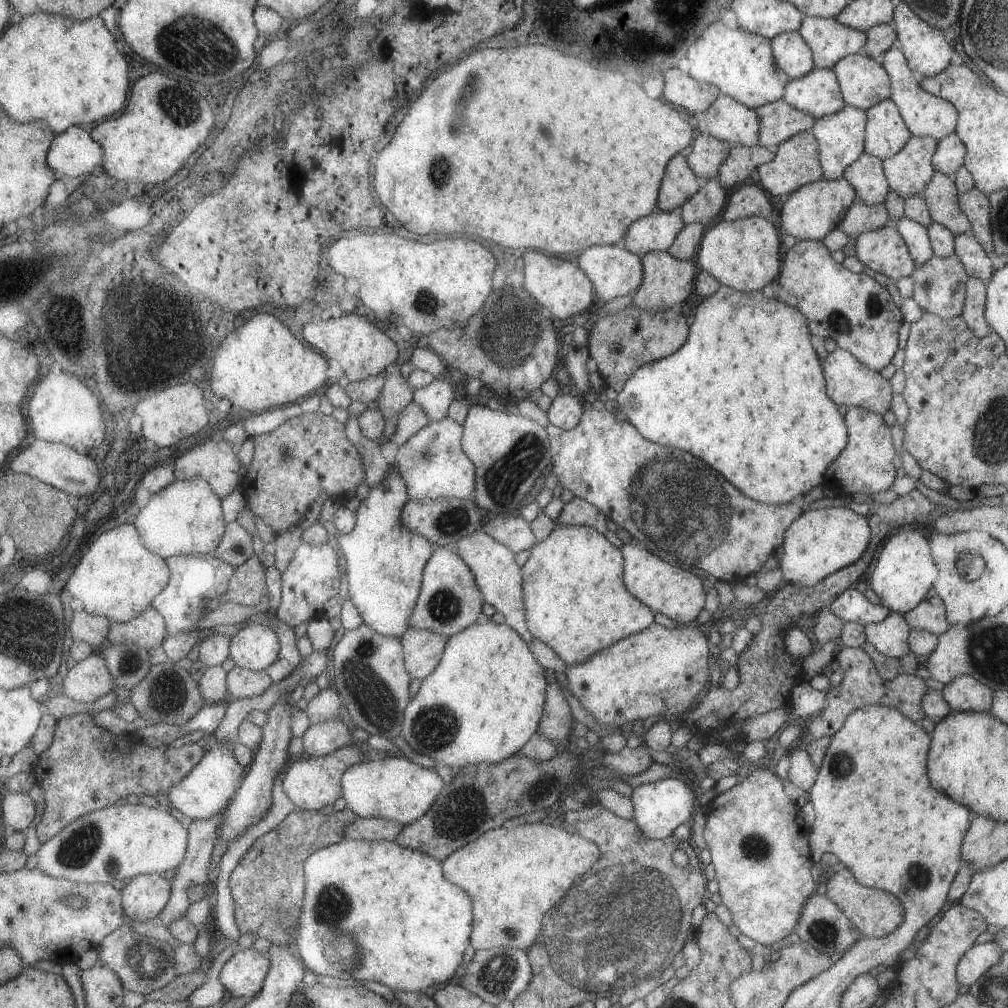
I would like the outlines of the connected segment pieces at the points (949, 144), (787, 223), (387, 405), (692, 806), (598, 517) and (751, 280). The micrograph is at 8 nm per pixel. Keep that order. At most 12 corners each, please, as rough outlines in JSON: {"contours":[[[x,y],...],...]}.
{"contours":[[[954,133],[937,141],[932,167],[952,178],[966,148]],[[844,177],[789,192],[781,226],[799,241],[821,241],[856,192]],[[399,373],[387,376],[377,401],[386,418],[381,443],[392,440],[413,392]],[[681,778],[632,788],[633,820],[662,839],[689,823],[698,795]],[[573,497],[555,522],[588,526],[604,534],[605,515],[586,500]],[[771,219],[721,221],[699,269],[744,293],[775,282],[783,246]]]}

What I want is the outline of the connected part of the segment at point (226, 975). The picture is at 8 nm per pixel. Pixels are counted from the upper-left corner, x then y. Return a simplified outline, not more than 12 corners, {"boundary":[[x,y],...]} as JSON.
{"boundary":[[240,949],[220,979],[232,996],[253,999],[271,967],[269,956]]}

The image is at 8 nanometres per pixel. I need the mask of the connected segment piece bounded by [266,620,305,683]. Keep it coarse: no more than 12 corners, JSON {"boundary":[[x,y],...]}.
{"boundary":[[280,620],[282,649],[266,671],[275,683],[292,675],[304,660],[291,625]]}

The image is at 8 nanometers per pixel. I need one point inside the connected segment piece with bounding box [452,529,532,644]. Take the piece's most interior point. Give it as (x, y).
(498, 578)

